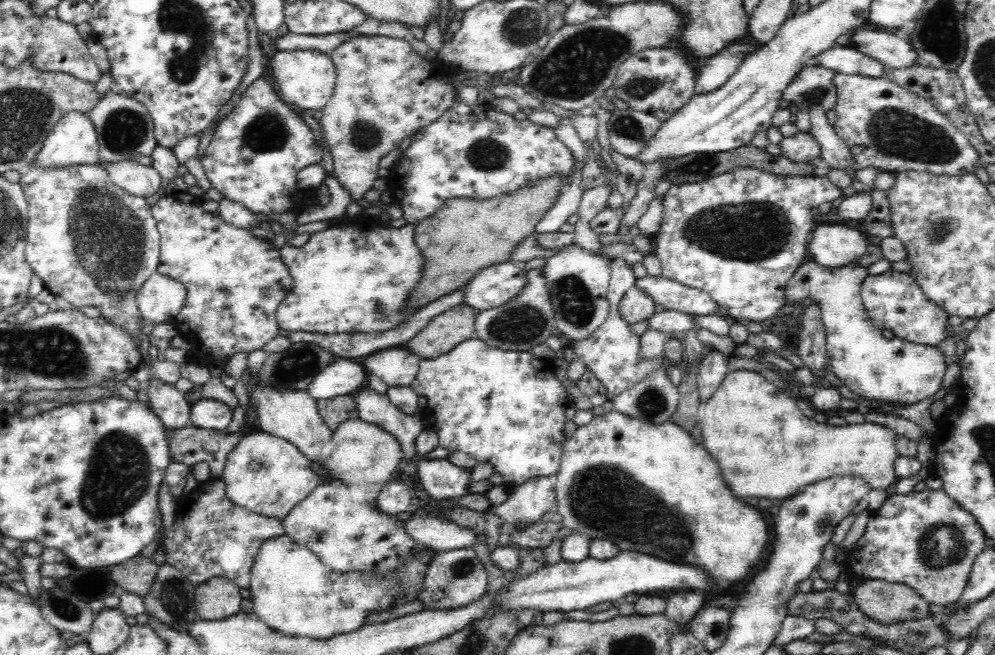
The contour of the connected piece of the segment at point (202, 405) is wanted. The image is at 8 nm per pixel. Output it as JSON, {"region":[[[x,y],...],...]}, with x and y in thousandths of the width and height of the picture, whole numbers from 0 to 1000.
{"region":[[[201,609],[192,618],[191,649],[225,658],[234,641],[234,626],[218,609]]]}

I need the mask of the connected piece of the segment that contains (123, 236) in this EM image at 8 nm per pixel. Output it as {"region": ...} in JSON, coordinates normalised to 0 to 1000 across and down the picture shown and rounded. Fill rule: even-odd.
{"region":[[[31,253],[21,263],[19,281],[23,287],[29,325],[26,350],[27,371],[24,385],[26,400],[28,400],[28,405],[31,408],[33,418],[42,427],[44,440],[54,449],[54,452],[64,455],[64,458],[73,464],[76,472],[79,472],[81,467],[94,467],[94,470],[98,470],[101,475],[101,484],[113,493],[115,499],[125,502],[135,521],[139,521],[141,556],[147,557],[150,563],[157,553],[157,548],[153,550],[149,540],[149,531],[151,531],[152,522],[150,521],[150,511],[142,505],[142,498],[147,492],[144,489],[139,466],[137,464],[137,450],[141,438],[145,435],[145,431],[147,431],[153,418],[158,415],[161,391],[161,356],[158,350],[158,339],[152,327],[152,316],[147,311],[147,302],[128,296],[126,290],[115,282],[109,263],[106,260],[106,253],[68,253],[68,256],[58,256],[56,260],[45,260],[45,256],[35,256],[35,253]]]}

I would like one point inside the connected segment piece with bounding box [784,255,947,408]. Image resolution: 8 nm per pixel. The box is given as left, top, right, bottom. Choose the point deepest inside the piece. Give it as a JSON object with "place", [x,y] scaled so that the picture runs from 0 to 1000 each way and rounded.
{"place":[886,563]}

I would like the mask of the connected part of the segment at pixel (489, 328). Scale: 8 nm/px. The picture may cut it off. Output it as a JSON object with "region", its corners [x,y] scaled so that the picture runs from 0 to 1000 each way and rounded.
{"region":[[[533,412],[530,418],[531,434],[517,458],[492,473],[479,475],[476,513],[490,528],[508,536],[531,537],[561,510],[557,472],[544,412]]]}

